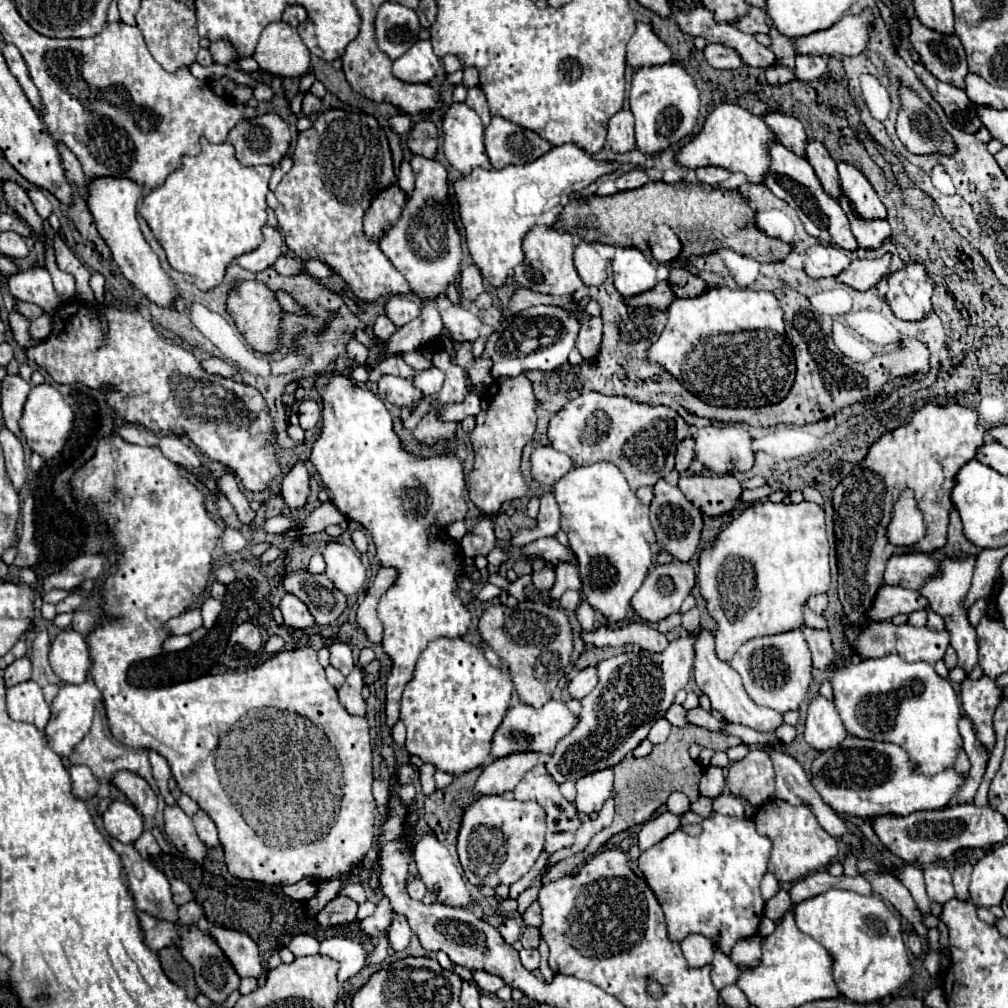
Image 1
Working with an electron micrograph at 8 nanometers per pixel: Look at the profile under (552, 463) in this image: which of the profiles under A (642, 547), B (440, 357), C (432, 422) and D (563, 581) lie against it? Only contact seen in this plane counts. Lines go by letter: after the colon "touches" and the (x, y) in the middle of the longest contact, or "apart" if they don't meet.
A: touches (562, 476)
B: apart
C: apart
D: apart

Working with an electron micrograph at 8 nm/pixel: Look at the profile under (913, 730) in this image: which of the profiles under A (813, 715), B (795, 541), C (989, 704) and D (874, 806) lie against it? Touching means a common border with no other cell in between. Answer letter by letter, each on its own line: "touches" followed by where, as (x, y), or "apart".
A: touches (840, 718)
B: apart
C: touches (960, 705)
D: touches (903, 750)

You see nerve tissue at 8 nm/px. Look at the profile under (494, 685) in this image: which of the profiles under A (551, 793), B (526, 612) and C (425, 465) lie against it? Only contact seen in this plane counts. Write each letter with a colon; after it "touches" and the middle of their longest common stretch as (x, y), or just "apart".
A: apart
B: touches (511, 680)
C: touches (415, 667)

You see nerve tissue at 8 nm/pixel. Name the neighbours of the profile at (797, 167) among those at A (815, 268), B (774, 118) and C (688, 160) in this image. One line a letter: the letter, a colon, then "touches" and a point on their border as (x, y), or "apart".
A: touches (837, 246)
B: touches (790, 150)
C: touches (770, 161)

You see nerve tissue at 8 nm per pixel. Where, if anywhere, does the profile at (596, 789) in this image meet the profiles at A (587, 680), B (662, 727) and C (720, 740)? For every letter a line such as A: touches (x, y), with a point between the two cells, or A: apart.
A: apart
B: apart
C: touches (612, 781)

